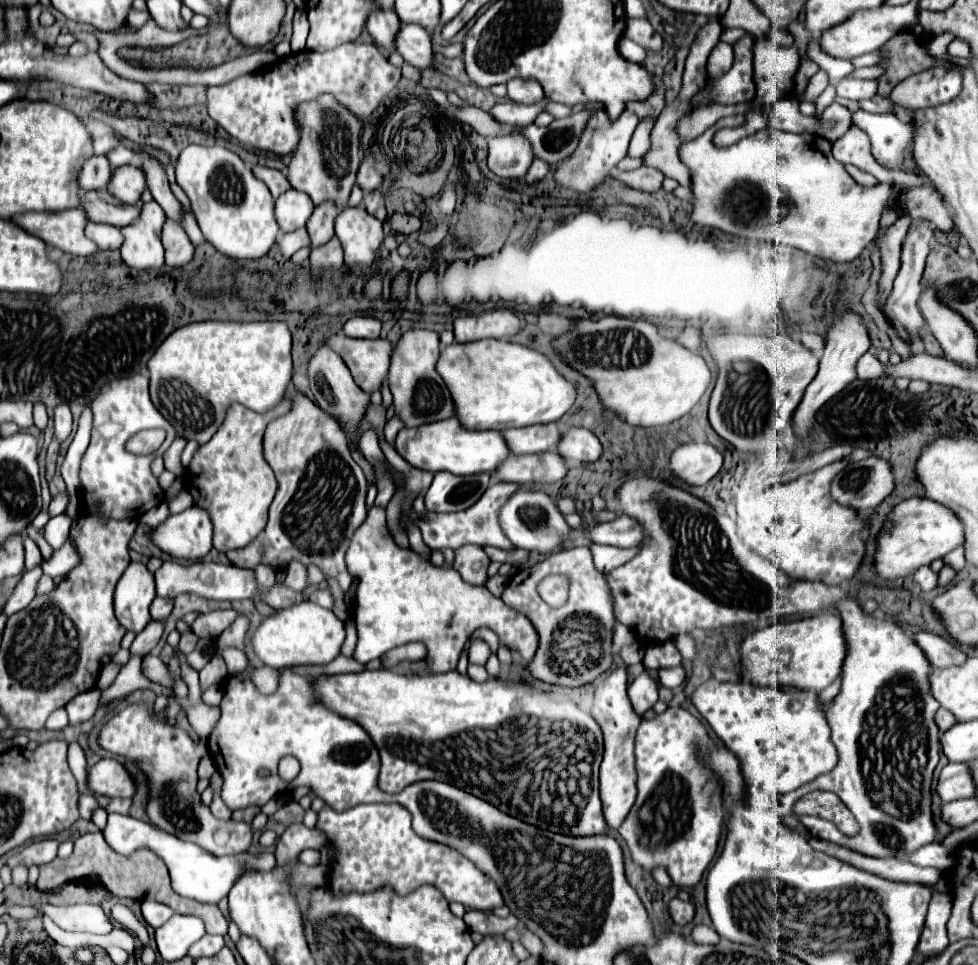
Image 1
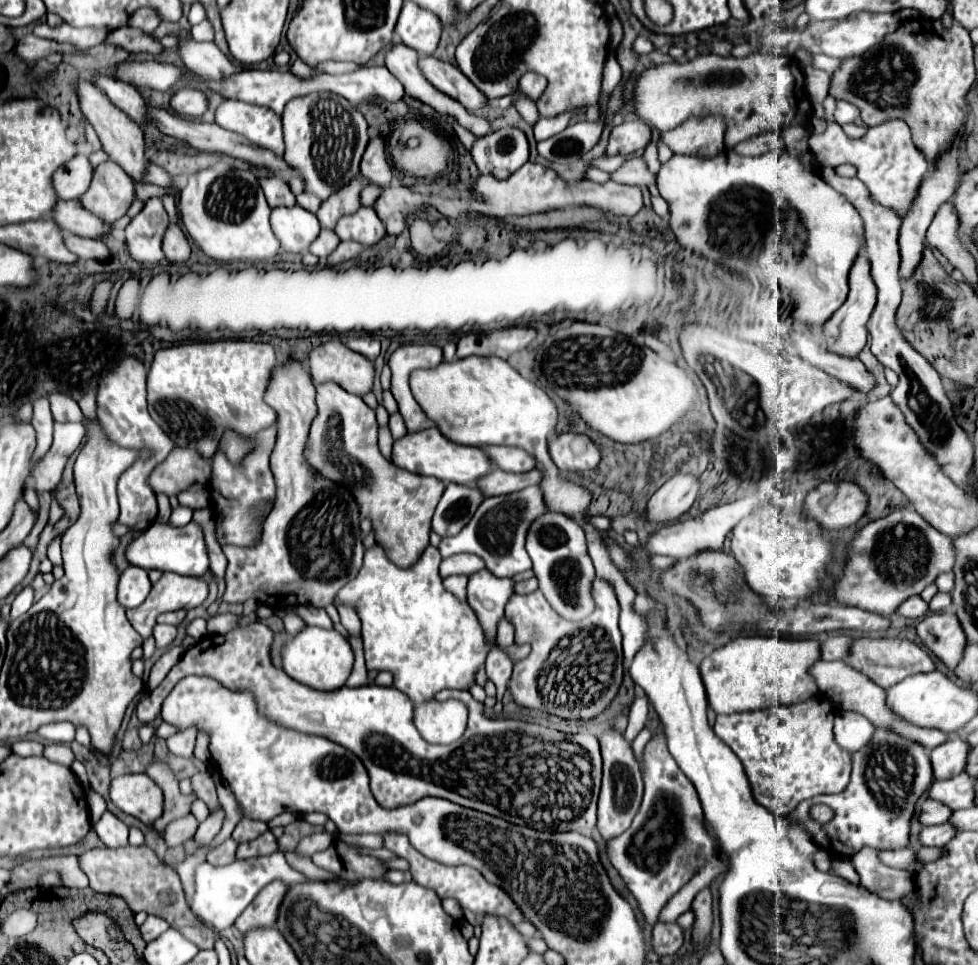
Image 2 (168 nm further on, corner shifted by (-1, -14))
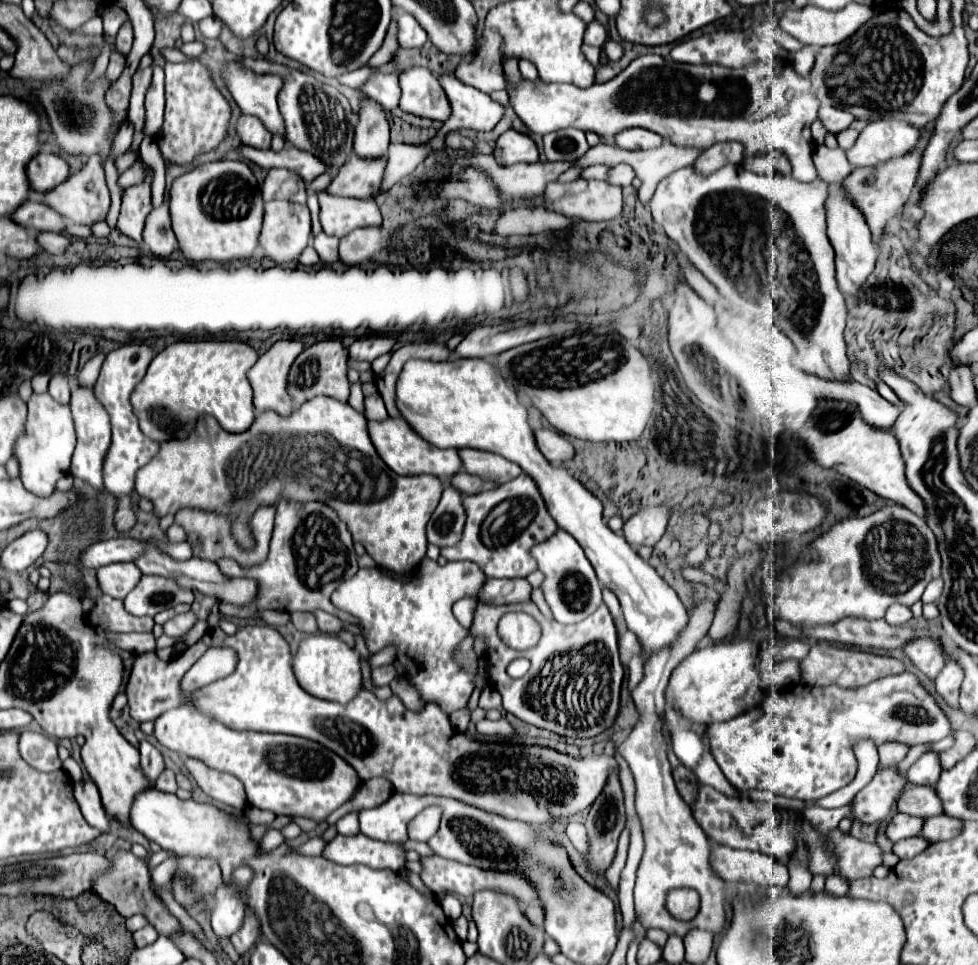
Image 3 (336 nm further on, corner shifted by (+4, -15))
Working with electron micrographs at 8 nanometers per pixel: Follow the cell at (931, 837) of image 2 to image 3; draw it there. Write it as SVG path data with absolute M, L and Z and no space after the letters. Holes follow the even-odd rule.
M914 836L914 838L908 838L908 840L900 840L892 846L892 852L898 856L898 858L914 858L916 854L920 854L924 848L928 846L928 840L924 840L922 836Z

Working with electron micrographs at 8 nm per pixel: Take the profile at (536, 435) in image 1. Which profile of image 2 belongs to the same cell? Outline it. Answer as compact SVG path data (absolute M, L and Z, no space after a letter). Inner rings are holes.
M483 447L487 451L487 455L493 459L493 463L497 463L499 469L503 471L511 471L511 473L525 473L537 467L537 461L533 455L529 455L525 449L521 447Z

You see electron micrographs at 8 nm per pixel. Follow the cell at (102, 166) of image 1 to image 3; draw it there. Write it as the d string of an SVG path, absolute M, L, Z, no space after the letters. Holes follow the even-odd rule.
M38 152L28 164L26 174L32 190L36 192L48 192L48 188L54 188L56 184L64 182L68 178L70 170L68 164L58 154L46 154Z

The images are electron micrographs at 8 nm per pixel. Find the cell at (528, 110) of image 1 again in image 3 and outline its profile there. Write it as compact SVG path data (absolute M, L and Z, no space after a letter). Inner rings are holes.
M408 68L400 74L402 100L400 108L408 114L440 120L444 122L450 116L450 104L444 96L444 90L438 78L428 68Z

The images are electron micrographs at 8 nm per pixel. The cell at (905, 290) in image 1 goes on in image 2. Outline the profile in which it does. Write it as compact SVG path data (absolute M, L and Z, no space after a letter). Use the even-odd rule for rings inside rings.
M945 155L945 159L941 159L941 167L937 167L937 171L929 173L923 183L921 183L921 191L919 191L919 199L913 203L913 207L909 209L909 215L905 217L901 231L899 231L899 247L901 247L901 279L911 279L915 269L919 267L921 259L923 259L923 251L927 247L925 241L925 233L931 225L931 219L935 215L935 211L939 209L941 203L949 201L953 197L953 191L957 189L959 183L959 157L957 155Z

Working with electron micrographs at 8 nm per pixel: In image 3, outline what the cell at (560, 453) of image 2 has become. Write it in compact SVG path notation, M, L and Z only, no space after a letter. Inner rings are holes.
M536 428L534 436L536 436L538 450L542 452L542 456L552 466L560 466L562 462L566 462L566 460L570 460L574 456L574 448L570 446L570 442L562 434L558 434L556 430Z

